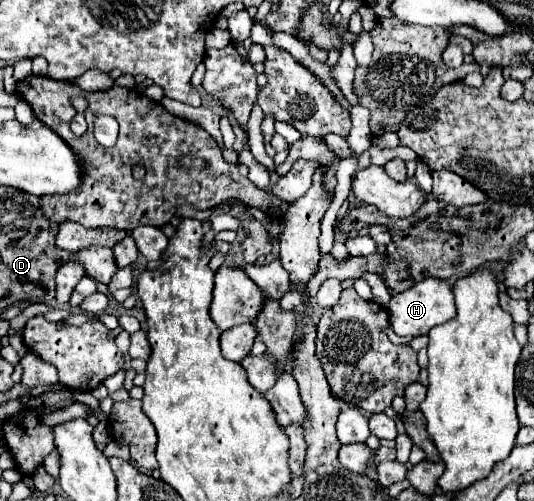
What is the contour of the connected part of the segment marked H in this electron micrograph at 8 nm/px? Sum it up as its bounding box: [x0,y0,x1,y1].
[388,278,456,336]

